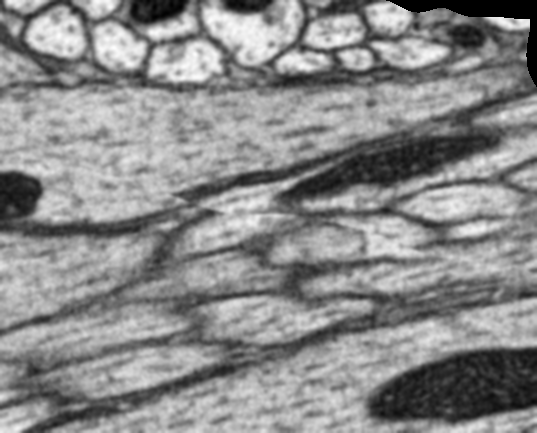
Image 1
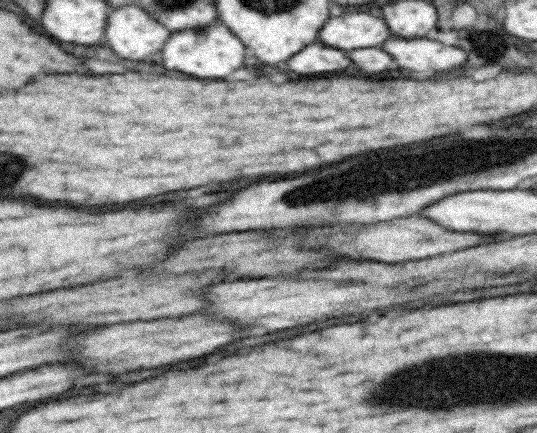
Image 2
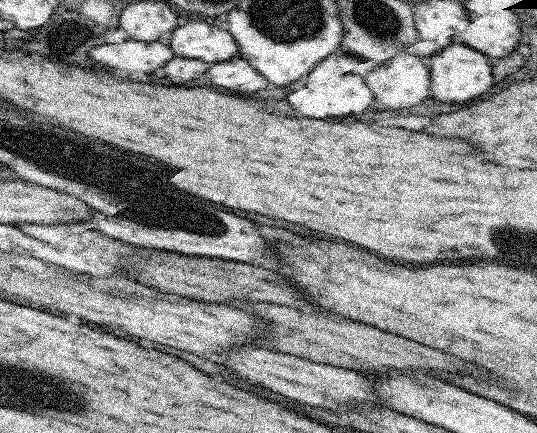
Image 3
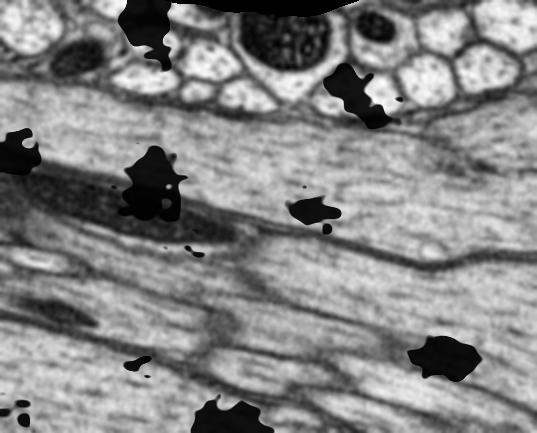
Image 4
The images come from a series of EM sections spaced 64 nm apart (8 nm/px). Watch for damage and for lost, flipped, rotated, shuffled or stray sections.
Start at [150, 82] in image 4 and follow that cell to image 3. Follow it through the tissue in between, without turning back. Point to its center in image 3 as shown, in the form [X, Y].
[142, 58]

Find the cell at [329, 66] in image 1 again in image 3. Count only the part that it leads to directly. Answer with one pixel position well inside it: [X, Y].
[235, 76]

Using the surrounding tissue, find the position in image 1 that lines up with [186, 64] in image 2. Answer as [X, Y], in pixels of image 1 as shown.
[165, 71]

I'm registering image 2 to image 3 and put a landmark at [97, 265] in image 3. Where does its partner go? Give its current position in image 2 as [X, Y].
[407, 249]

